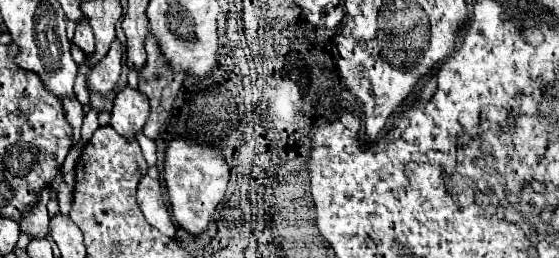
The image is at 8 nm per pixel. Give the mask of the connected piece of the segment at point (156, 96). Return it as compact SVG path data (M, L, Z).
M147 33L145 37L145 51L147 51L147 59L143 69L139 71L139 91L149 97L151 113L143 127L143 133L149 139L155 139L161 125L169 117L169 109L173 105L177 91L181 89L185 73L173 71L169 67L169 61L159 51L153 33Z

